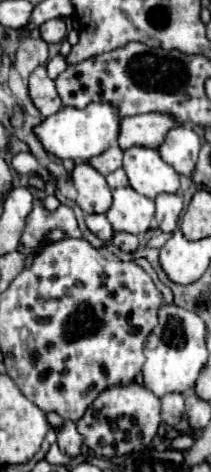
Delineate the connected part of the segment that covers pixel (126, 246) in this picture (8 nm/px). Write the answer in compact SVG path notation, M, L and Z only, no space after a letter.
M114 233L112 245L116 245L116 247L122 249L122 251L132 253L132 251L138 249L138 237L132 235L132 233Z

